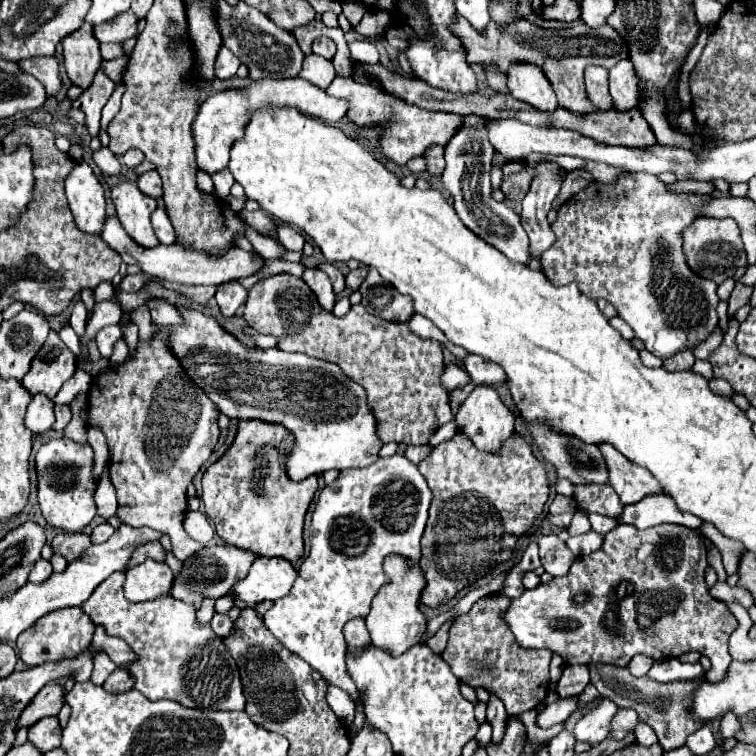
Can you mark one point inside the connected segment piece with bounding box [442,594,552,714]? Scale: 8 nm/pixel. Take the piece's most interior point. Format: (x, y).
(482, 652)

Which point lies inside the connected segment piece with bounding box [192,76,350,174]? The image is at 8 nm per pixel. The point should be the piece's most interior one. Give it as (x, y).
(223, 117)

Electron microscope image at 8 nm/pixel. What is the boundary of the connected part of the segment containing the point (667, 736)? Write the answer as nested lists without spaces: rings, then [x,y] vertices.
[[[590,664],[590,682],[598,688],[600,694],[608,696],[616,704],[628,704],[628,708],[636,708],[648,726],[656,732],[658,742],[666,752],[676,750],[686,744],[686,738],[696,732],[702,724],[692,724],[688,716],[684,716],[684,704],[680,700],[680,680],[678,682],[654,682],[650,678],[634,678],[626,668],[616,668],[610,664]]]

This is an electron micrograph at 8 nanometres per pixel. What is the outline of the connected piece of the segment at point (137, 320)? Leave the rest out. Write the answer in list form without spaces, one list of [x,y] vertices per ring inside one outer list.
[[[136,308],[132,312],[132,322],[138,326],[138,334],[140,334],[140,340],[148,342],[154,334],[154,328],[152,328],[152,318],[150,318],[150,310],[148,308]]]

